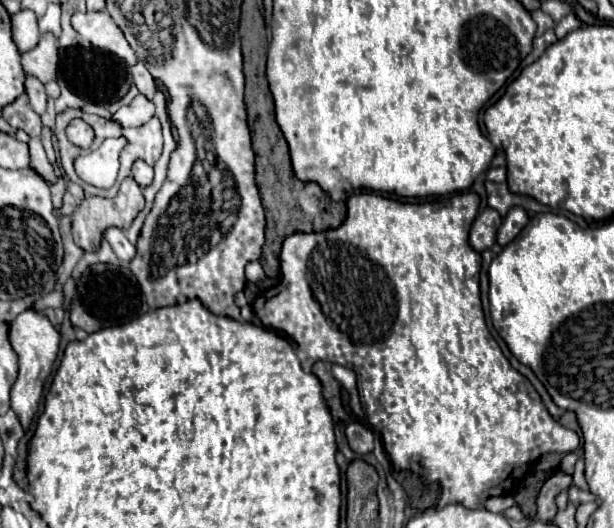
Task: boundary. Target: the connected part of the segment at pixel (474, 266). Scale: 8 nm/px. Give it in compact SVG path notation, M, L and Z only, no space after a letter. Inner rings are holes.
M371 192L353 194L347 200L347 220L327 232L311 232L311 234L291 234L285 238L279 260L281 260L281 284L263 292L255 302L253 310L259 316L261 324L285 332L293 342L297 356L305 368L311 368L317 360L327 360L331 364L339 364L345 368L353 368L357 372L357 388L363 412L367 422L377 428L383 436L385 450L391 456L391 462L399 470L411 470L419 478L429 482L439 482L441 496L437 508L447 504L461 504L465 508L485 508L485 500L491 496L505 496L517 488L517 484L525 478L529 466L545 452L573 452L579 448L579 436L563 428L545 408L541 396L533 388L533 384L519 374L509 360L503 356L499 344L491 336L485 324L481 296L479 296L479 270L481 270L481 254L477 254L469 244L469 228L479 210L479 196L473 192L461 192L455 196L435 198L423 204L401 204L391 198L383 198Z

